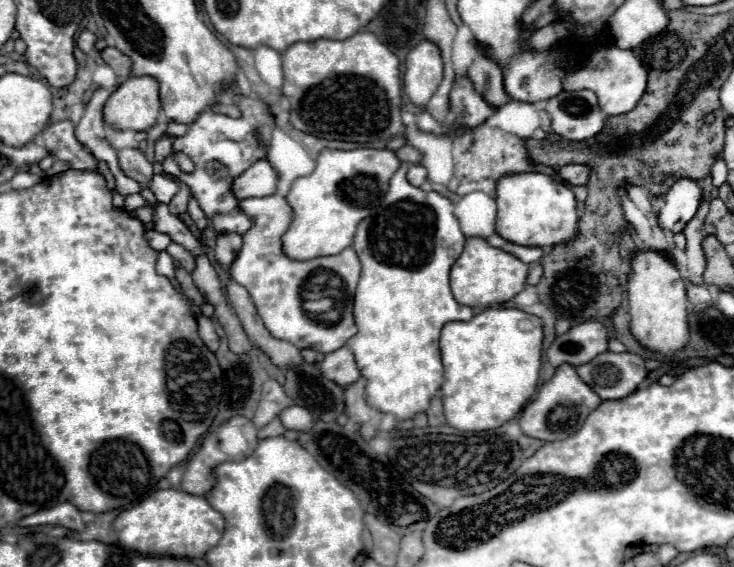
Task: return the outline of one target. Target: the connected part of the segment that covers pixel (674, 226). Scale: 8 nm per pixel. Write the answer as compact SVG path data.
M686 178L674 182L674 186L664 194L664 204L658 210L660 228L670 232L682 232L686 222L690 222L696 214L700 198L702 190L694 180Z

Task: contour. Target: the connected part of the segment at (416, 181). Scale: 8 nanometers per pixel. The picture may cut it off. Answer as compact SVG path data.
M412 164L408 170L408 182L412 186L420 186L426 180L426 168L422 164Z

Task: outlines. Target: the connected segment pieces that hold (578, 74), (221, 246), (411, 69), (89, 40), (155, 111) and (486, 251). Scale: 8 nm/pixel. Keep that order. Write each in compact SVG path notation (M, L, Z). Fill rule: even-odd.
M608 42L592 50L588 58L574 72L568 74L568 78L564 80L564 88L566 90L582 90L582 88L592 90L598 98L600 110L608 116L618 116L618 114L630 112L638 104L638 100L642 98L646 90L646 80L648 80L648 72L640 64L640 60L630 50L616 48L614 44Z
M234 232L218 234L218 238L216 238L216 248L214 248L216 260L228 270L228 266L230 266L232 260L236 258L236 252L240 250L240 246L242 246L240 234L234 234Z
M422 40L406 56L404 92L414 106L426 106L442 80L442 58L436 44Z
M88 30L80 32L80 36L78 36L78 40L76 40L76 46L78 46L82 52L88 54L88 52L94 48L94 44L96 44L96 36L94 36L92 32L88 32Z
M130 76L104 104L104 122L116 130L150 130L160 114L158 82L150 76Z
M472 238L466 240L464 252L450 270L450 288L458 304L470 308L488 308L488 306L504 304L510 298L514 298L518 292L522 292L526 286L526 274L528 274L528 266L522 260L518 260L516 256L504 250L490 246L486 240Z

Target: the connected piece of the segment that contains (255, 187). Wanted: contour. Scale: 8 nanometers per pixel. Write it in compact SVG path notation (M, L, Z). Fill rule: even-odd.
M258 160L248 170L244 170L232 182L232 192L236 192L238 200L252 198L252 196L270 196L276 192L278 174L268 164L268 160Z

